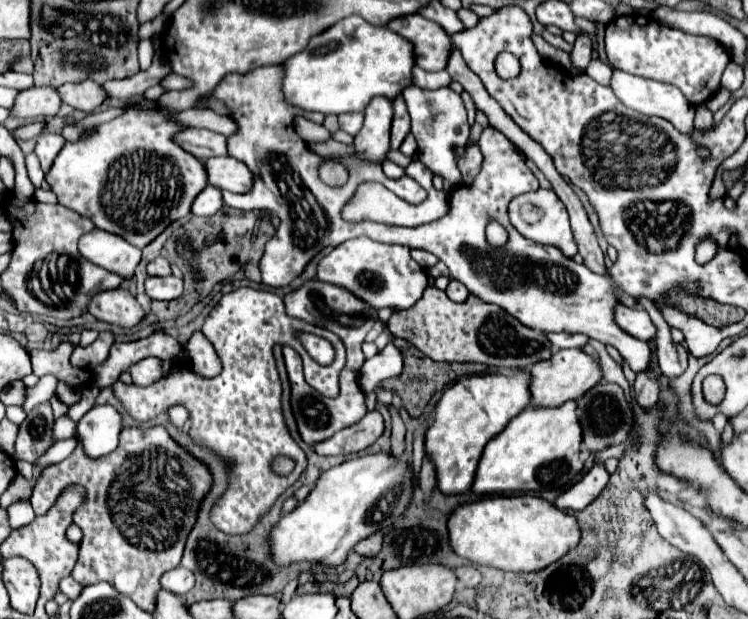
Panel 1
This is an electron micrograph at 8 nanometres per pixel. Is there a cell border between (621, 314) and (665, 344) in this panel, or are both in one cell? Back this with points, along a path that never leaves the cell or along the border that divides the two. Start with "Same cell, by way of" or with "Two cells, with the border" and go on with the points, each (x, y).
Two cells, with the border (640, 307), (646, 310), (646, 313), (648, 313), (648, 315), (650, 316), (650, 319), (653, 321), (653, 324), (657, 327), (656, 338)

